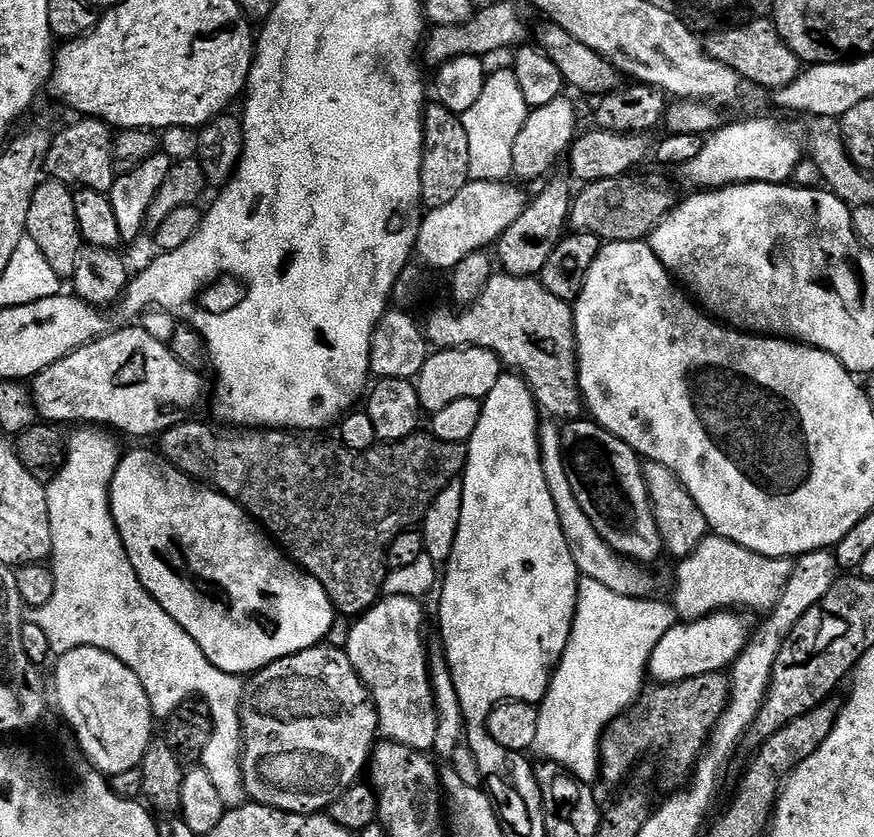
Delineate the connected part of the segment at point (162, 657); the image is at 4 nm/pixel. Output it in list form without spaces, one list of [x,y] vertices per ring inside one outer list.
[[[92,426],[87,430],[80,430],[84,432],[76,432],[71,433],[70,439],[67,441],[68,446],[68,455],[64,457],[64,467],[61,468],[60,473],[55,476],[53,480],[47,484],[48,490],[48,513],[50,514],[50,534],[52,535],[52,555],[50,557],[50,567],[52,569],[52,573],[54,574],[54,595],[51,596],[50,602],[46,602],[46,606],[38,606],[37,608],[31,609],[30,612],[30,620],[31,623],[36,624],[46,633],[46,639],[50,642],[50,650],[53,654],[59,654],[62,652],[69,652],[70,650],[74,650],[75,648],[81,648],[82,646],[90,646],[91,648],[97,648],[98,650],[106,650],[110,654],[114,654],[114,658],[118,658],[122,662],[126,662],[126,666],[130,666],[130,670],[134,670],[134,674],[138,674],[138,682],[142,682],[142,690],[146,690],[146,698],[150,698],[150,706],[152,707],[152,715],[156,718],[167,718],[167,716],[179,706],[181,702],[184,700],[193,699],[193,697],[199,698],[201,700],[206,701],[208,704],[208,709],[212,712],[212,742],[208,746],[208,750],[206,753],[207,759],[203,761],[203,768],[212,775],[214,778],[214,787],[217,788],[218,794],[222,794],[222,802],[224,803],[225,809],[230,808],[238,808],[241,804],[245,803],[246,793],[244,791],[244,778],[240,775],[240,751],[242,748],[242,741],[240,739],[240,701],[244,699],[244,689],[246,687],[245,681],[241,679],[239,676],[232,676],[228,672],[223,672],[222,670],[218,670],[218,666],[214,666],[212,663],[208,661],[206,658],[206,654],[202,654],[202,650],[198,646],[198,642],[194,642],[194,638],[190,638],[190,634],[186,634],[186,630],[182,630],[182,626],[178,626],[178,622],[174,622],[174,618],[170,618],[170,614],[166,614],[166,610],[162,610],[162,606],[159,602],[154,599],[148,591],[142,586],[142,582],[138,578],[138,574],[134,570],[134,566],[130,566],[130,558],[126,554],[126,550],[124,549],[124,543],[122,542],[122,538],[118,534],[118,526],[114,522],[114,518],[112,517],[112,503],[110,502],[110,498],[108,497],[108,490],[112,487],[112,479],[114,478],[114,474],[118,470],[118,466],[120,465],[120,458],[122,455],[122,448],[119,448],[118,445],[115,444],[114,441],[111,440],[110,437],[107,436],[109,433],[107,431],[101,430],[99,427]]]

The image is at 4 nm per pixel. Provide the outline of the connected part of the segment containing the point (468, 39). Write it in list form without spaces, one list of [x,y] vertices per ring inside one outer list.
[[[492,4],[489,8],[481,7],[469,24],[462,26],[433,27],[427,33],[422,44],[422,60],[425,65],[439,66],[459,56],[478,56],[488,58],[491,52],[509,50],[525,43],[524,35],[528,28],[524,25],[524,16],[512,4]]]

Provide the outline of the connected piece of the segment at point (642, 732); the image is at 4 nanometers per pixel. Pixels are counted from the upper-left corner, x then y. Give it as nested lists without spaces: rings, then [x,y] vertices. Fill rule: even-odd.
[[[718,672],[689,676],[677,684],[645,687],[635,704],[605,730],[600,740],[600,776],[620,786],[639,760],[660,756],[674,775],[687,777],[700,761],[718,718],[726,710],[729,687],[729,677]]]

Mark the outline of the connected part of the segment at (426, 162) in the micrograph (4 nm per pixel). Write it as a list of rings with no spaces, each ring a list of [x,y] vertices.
[[[439,102],[429,103],[424,110],[424,157],[422,158],[422,166],[420,167],[420,199],[423,207],[431,210],[446,206],[468,183],[470,183],[470,141],[466,138],[466,126],[464,125],[464,121],[457,113],[446,110],[446,106],[442,106]]]

